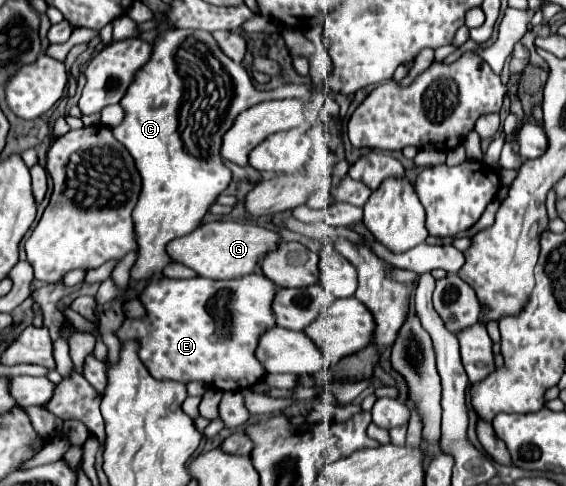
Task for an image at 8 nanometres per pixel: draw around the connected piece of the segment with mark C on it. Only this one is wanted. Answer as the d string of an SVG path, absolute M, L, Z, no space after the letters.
M170 29L170 31L162 31L162 33L158 35L158 39L156 39L156 43L154 43L152 59L138 71L134 83L130 85L128 93L124 95L124 99L120 101L120 105L122 105L124 111L126 111L126 119L124 119L118 127L112 129L112 133L124 143L124 147L126 147L126 149L130 151L130 155L134 157L136 167L138 167L138 171L140 171L140 175L142 175L142 195L140 195L140 199L138 199L138 203L136 203L136 209L134 209L134 213L132 213L134 225L136 225L136 233L138 233L138 261L136 261L136 265L134 265L132 271L130 271L132 279L138 281L138 279L148 279L148 277L152 277L152 275L160 275L160 271L162 271L168 263L172 263L172 259L166 255L166 245L168 245L172 239L176 239L176 237L184 237L184 235L192 233L192 231L200 225L202 217L206 215L206 211L210 209L210 205L216 201L216 197L218 197L218 195L228 187L228 183L232 181L232 171L224 165L224 161L222 161L222 157L220 157L220 147L222 147L222 137L224 137L224 133L232 127L232 123L236 121L236 117L238 117L244 109L248 109L248 107L252 107L252 105L256 105L256 103L260 103L260 101L291 98L290 95L292 95L293 98L300 95L299 89L296 86L284 85L273 91L256 91L254 85L252 85L250 75L246 73L246 69L244 69L240 63L234 63L230 57L222 55L222 49L216 45L212 33L208 33L208 31L198 31L198 29Z

